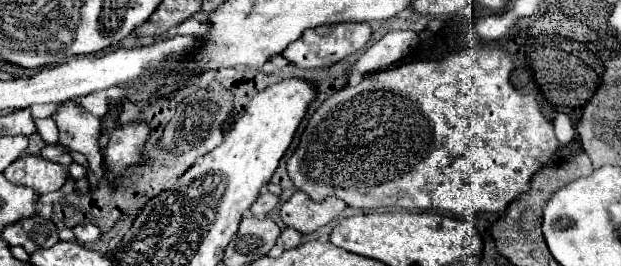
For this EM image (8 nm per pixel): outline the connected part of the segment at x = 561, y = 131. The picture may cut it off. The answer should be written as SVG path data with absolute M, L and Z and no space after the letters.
M565 112L557 114L553 124L555 124L555 136L557 136L559 142L571 142L573 140L575 126L573 126L573 120L571 120L569 114L565 114Z

